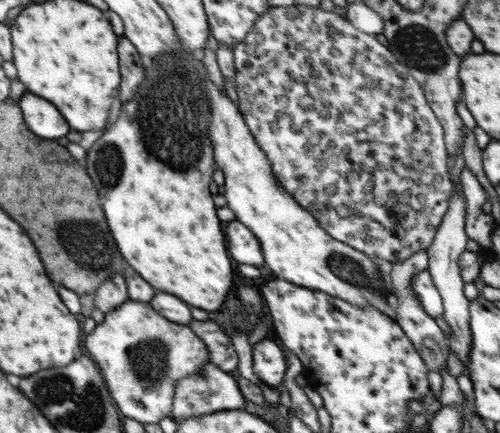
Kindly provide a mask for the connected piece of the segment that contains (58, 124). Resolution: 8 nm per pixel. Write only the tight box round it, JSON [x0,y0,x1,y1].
[20,93,70,139]

